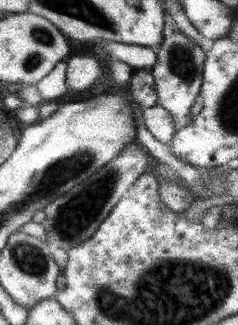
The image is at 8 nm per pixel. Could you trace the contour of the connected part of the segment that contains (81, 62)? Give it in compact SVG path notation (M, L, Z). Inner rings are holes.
M74 55L67 60L66 84L69 91L90 91L102 77L102 65L88 55Z

